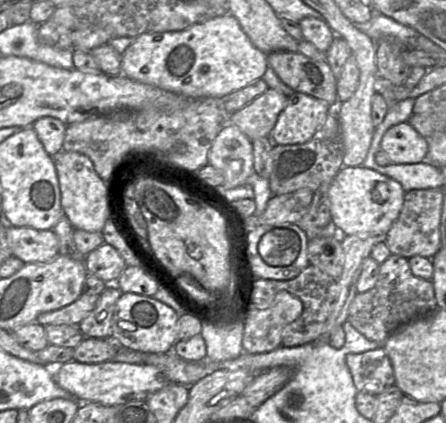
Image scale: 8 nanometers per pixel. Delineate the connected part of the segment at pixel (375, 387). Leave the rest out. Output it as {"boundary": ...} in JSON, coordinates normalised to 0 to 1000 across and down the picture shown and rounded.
{"boundary":[[[859,818],[816,835],[780,837],[776,858],[800,927],[845,936],[886,908],[883,872]]]}

